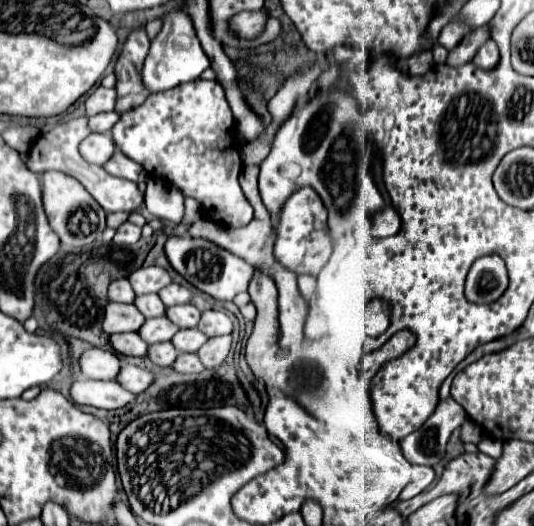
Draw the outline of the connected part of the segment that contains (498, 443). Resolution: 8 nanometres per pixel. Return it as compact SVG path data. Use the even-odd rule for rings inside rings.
M484 438L480 444L478 444L478 450L494 460L498 460L502 456L502 446L504 442L502 440L496 440L496 438Z

